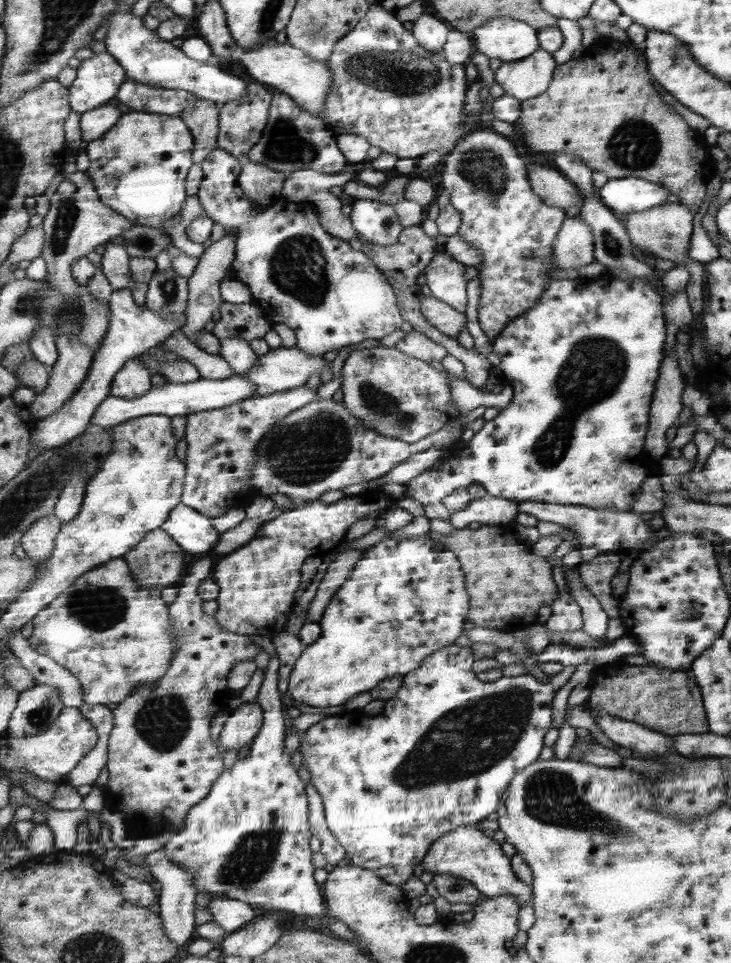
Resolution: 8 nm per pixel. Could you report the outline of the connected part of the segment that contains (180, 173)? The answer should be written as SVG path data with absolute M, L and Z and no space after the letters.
M132 111L125 113L103 138L91 141L86 148L90 156L88 174L101 201L121 216L129 218L135 226L153 228L167 235L166 222L175 218L185 204L186 175L193 165L194 139L186 123L180 117Z

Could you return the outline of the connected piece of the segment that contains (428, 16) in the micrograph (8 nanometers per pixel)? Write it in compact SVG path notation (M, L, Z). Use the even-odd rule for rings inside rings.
M425 9L415 21L412 22L412 34L418 45L426 50L442 52L449 27L443 20L437 18L429 9Z

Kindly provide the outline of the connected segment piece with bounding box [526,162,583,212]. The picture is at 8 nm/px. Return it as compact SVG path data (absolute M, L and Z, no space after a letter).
M531 162L526 164L526 170L534 194L547 206L557 207L563 212L571 206L581 207L583 198L566 176Z

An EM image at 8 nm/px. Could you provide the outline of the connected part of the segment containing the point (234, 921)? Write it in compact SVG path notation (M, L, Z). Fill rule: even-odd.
M221 897L211 898L207 909L213 916L212 922L219 925L225 934L239 931L243 926L253 922L258 914L258 911L247 903Z

